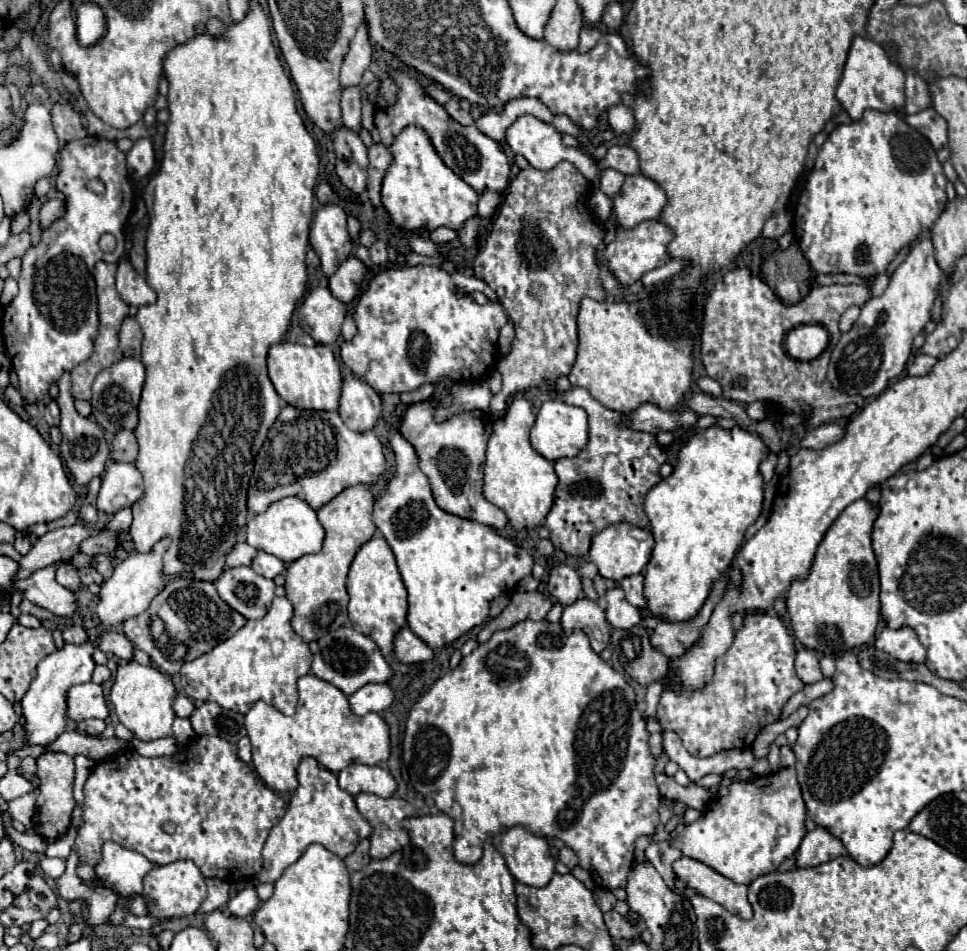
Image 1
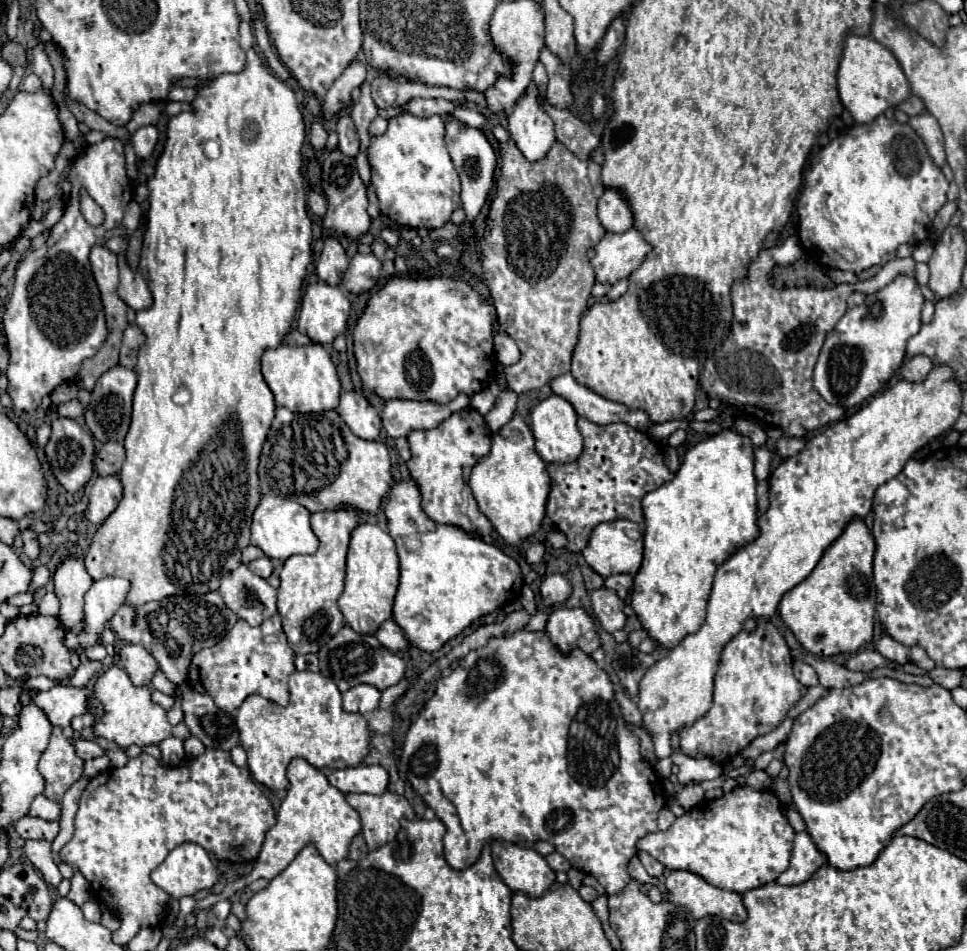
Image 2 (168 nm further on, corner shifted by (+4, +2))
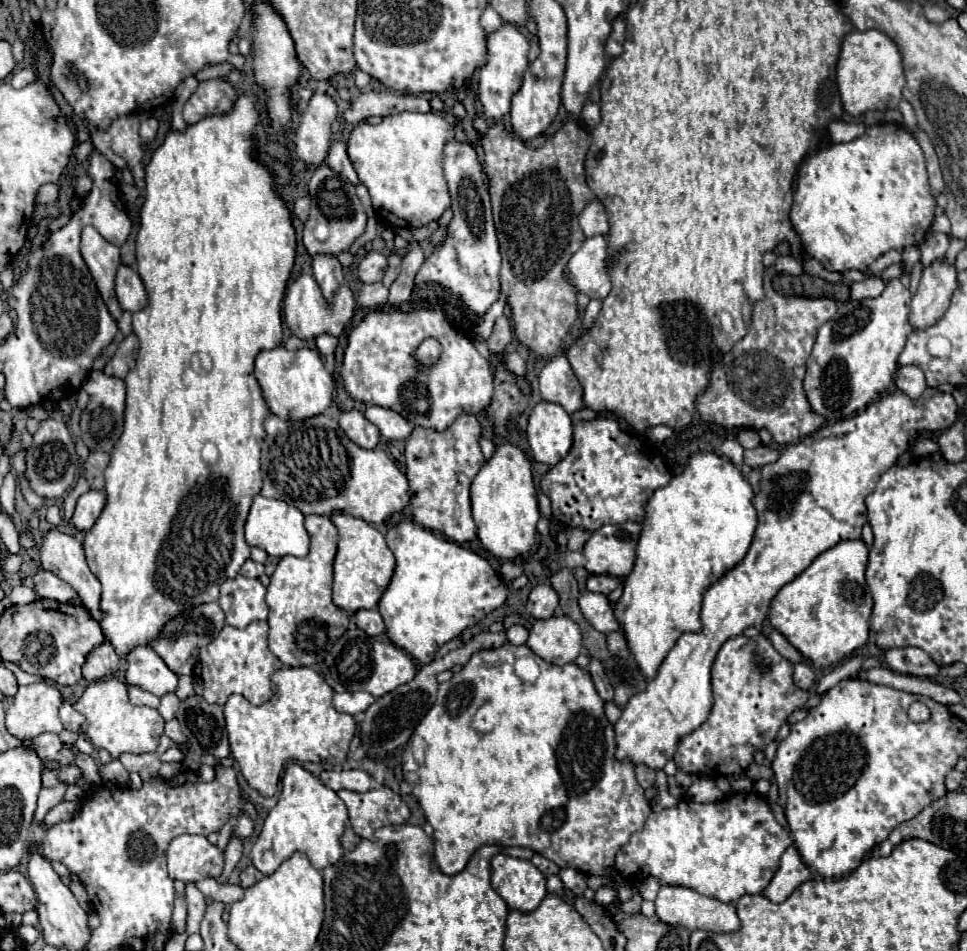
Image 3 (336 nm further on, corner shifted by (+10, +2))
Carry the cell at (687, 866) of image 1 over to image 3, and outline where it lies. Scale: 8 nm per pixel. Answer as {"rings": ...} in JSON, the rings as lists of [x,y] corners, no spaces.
{"rings":[[[663,884],[659,888],[659,894],[655,898],[655,910],[661,922],[673,924],[673,926],[685,926],[687,930],[711,930],[711,932],[737,932],[741,928],[741,920],[737,916],[737,910],[731,902],[721,902],[717,898],[703,896],[695,892],[693,888],[685,886],[669,886]]]}

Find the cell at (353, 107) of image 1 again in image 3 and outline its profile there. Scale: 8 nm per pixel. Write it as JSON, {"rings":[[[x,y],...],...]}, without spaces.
{"rings":[[[335,140],[329,148],[329,154],[327,154],[327,164],[339,172],[341,176],[345,176],[351,184],[357,184],[359,178],[357,178],[357,172],[349,160],[349,154],[347,154],[347,144],[343,140]]]}

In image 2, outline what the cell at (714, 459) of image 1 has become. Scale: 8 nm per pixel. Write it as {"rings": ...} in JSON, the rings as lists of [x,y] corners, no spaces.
{"rings":[[[723,430],[721,434],[693,446],[685,454],[681,468],[675,472],[675,478],[643,498],[643,562],[637,576],[633,578],[631,606],[641,626],[649,632],[649,638],[655,640],[661,650],[669,650],[677,646],[687,634],[697,632],[697,628],[705,622],[705,608],[715,570],[735,550],[759,536],[755,486],[757,480],[753,476],[751,440],[737,432]]]}

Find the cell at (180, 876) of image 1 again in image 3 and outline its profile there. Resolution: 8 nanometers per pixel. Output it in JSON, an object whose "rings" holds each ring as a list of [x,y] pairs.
{"rings":[[[183,834],[167,848],[167,870],[171,880],[181,882],[217,878],[223,870],[223,852],[209,844],[205,836]]]}

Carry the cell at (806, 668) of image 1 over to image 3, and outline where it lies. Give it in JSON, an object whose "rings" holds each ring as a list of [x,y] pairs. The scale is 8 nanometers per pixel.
{"rings":[[[795,664],[795,684],[803,690],[811,690],[815,684],[815,672],[807,664]]]}

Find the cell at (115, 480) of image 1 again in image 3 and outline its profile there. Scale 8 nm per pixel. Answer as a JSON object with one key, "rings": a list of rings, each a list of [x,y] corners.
{"rings":[[[89,490],[87,494],[83,494],[77,500],[75,514],[73,514],[73,520],[71,520],[75,524],[75,528],[87,532],[95,524],[95,520],[99,518],[99,514],[103,512],[105,502],[107,502],[105,490]]]}

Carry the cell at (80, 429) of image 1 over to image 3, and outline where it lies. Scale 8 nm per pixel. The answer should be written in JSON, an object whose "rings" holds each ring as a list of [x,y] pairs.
{"rings":[[[43,420],[39,432],[33,436],[33,446],[27,450],[27,478],[31,482],[31,488],[43,498],[61,498],[75,482],[75,460],[75,444],[67,430],[67,424],[63,420]]]}

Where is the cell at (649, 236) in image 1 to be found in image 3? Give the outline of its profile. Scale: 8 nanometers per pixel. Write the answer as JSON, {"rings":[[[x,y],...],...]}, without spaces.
{"rings":[[[593,236],[571,256],[565,266],[565,278],[573,282],[577,292],[603,300],[611,292],[611,276],[607,272],[609,246],[605,236]]]}

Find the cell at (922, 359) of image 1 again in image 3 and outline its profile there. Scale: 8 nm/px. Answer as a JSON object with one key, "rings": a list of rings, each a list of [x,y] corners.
{"rings":[[[899,366],[895,374],[895,386],[903,390],[909,398],[919,398],[927,388],[927,382],[919,366]]]}

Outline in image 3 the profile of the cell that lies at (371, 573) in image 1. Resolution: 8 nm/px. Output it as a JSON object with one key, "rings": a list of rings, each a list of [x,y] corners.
{"rings":[[[333,514],[333,524],[339,530],[339,548],[335,556],[335,582],[333,582],[333,604],[349,614],[357,610],[373,610],[377,608],[383,592],[387,590],[393,570],[395,556],[385,542],[385,536],[371,526],[369,522],[353,516]]]}

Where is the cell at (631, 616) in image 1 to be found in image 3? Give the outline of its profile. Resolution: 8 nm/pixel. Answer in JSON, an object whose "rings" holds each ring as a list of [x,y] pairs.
{"rings":[[[585,592],[579,598],[579,606],[583,616],[591,622],[591,626],[599,632],[615,632],[619,630],[619,622],[613,614],[613,608],[609,604],[609,598],[605,594],[595,594],[595,592]]]}

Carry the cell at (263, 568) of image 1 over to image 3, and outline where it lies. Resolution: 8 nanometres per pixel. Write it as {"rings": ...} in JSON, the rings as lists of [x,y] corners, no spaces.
{"rings":[[[247,560],[247,562],[243,564],[243,568],[241,568],[241,574],[243,574],[245,578],[259,578],[259,576],[263,574],[263,564],[257,564],[257,562],[253,562],[253,560]]]}

